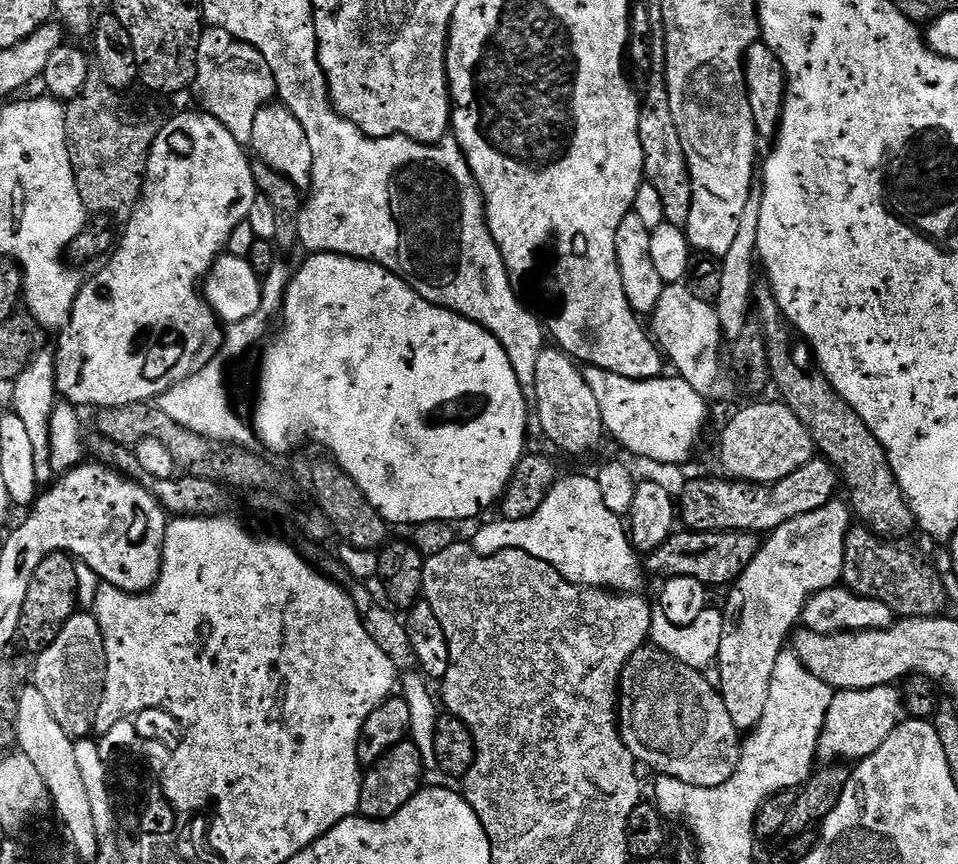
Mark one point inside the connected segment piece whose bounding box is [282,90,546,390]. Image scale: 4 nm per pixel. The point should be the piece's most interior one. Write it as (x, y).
(415, 209)

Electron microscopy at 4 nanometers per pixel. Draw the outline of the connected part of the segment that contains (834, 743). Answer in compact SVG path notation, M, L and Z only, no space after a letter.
M878 686L866 690L837 691L830 702L825 724L821 728L817 742L816 756L824 762L859 762L866 759L890 734L902 720L901 689L896 686Z

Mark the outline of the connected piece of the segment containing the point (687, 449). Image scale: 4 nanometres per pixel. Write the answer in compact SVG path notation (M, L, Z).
M591 366L583 369L586 386L590 386L594 399L598 402L598 410L602 410L604 431L613 436L622 447L644 460L653 460L656 464L684 464L692 456L700 435L704 432L704 423L708 420L708 400L690 386L690 382L681 380L675 374L657 375L655 378L622 378L613 372Z

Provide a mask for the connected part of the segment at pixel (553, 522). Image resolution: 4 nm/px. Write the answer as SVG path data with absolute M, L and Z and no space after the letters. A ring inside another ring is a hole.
M591 475L568 476L557 479L534 515L521 520L497 519L497 524L478 529L470 543L480 556L492 556L507 548L526 550L554 566L571 584L632 594L639 589L642 560L632 547L625 521L620 520L605 505L598 482Z

